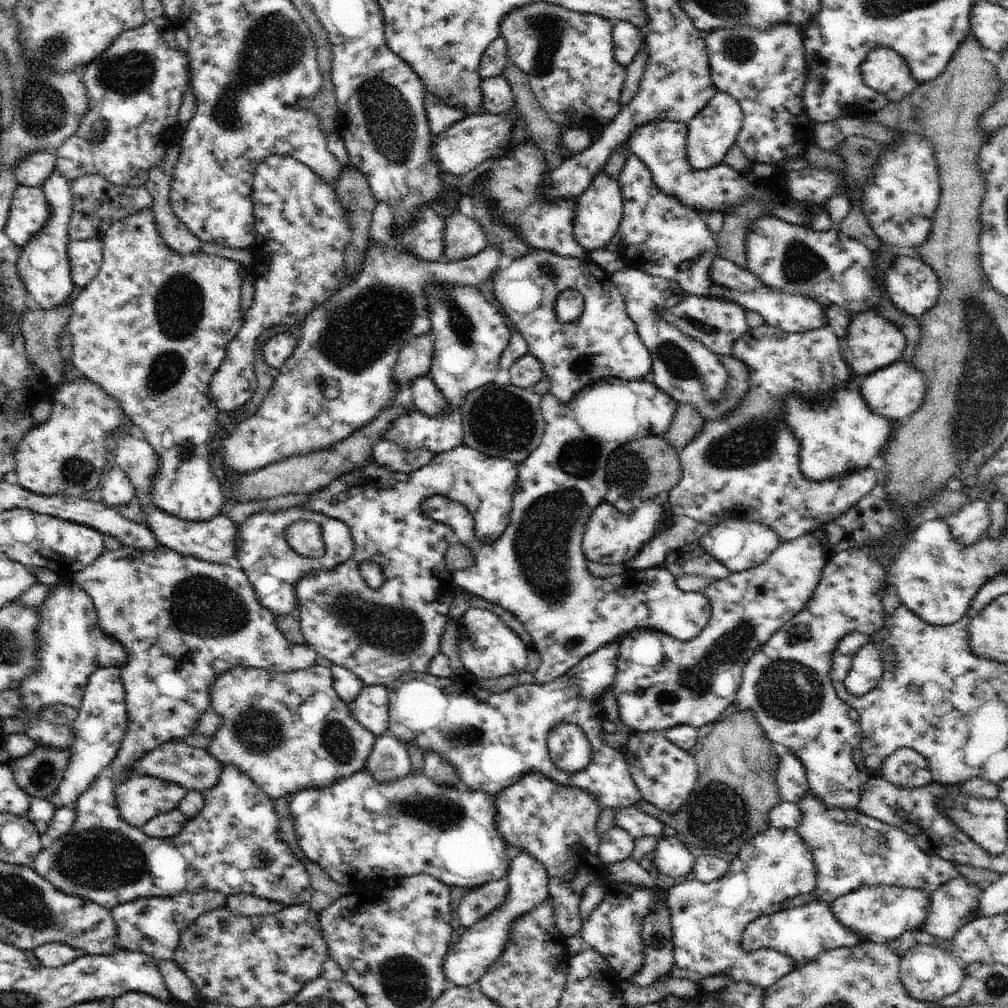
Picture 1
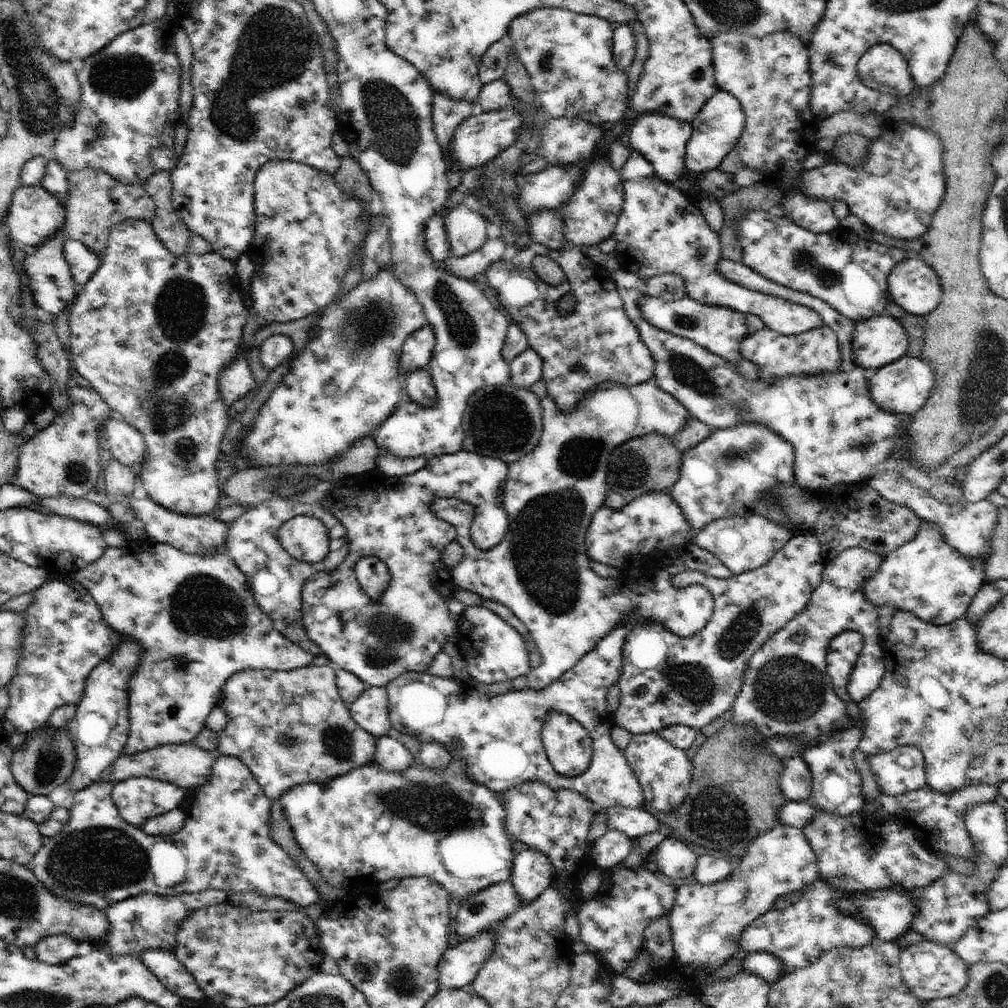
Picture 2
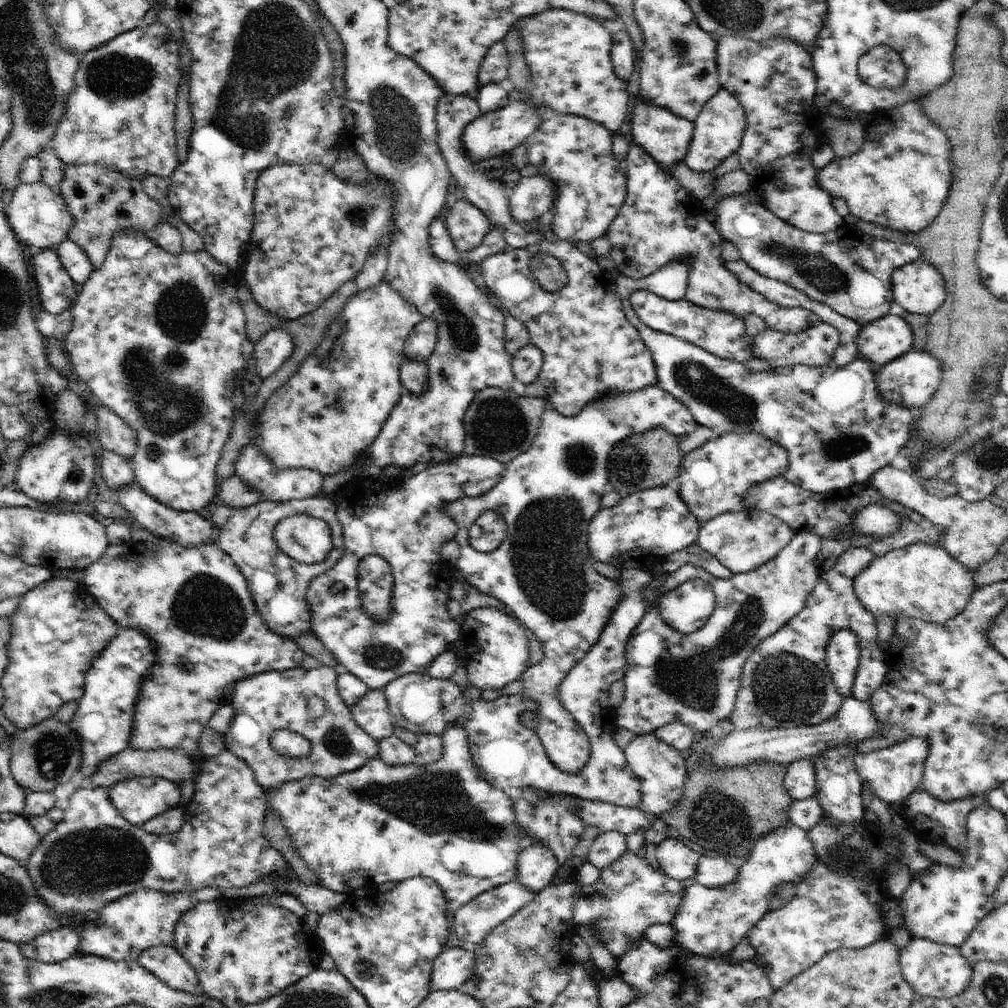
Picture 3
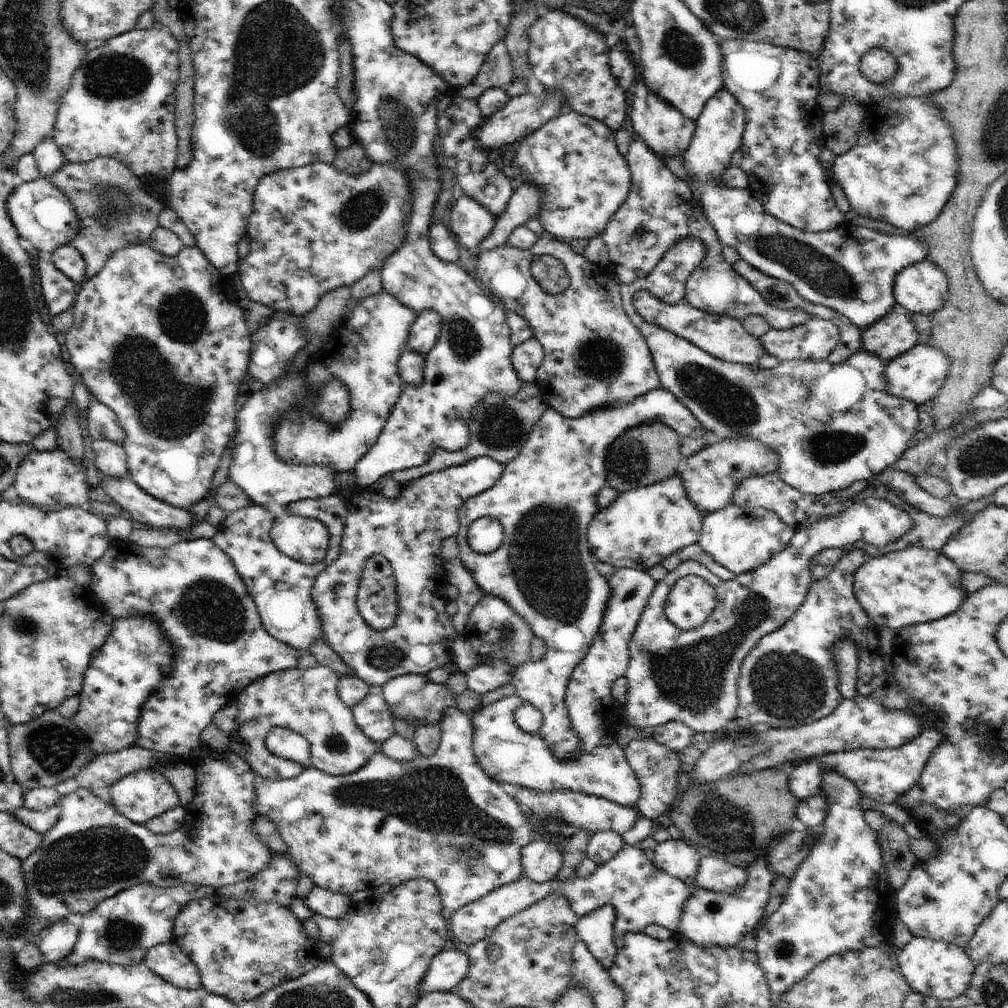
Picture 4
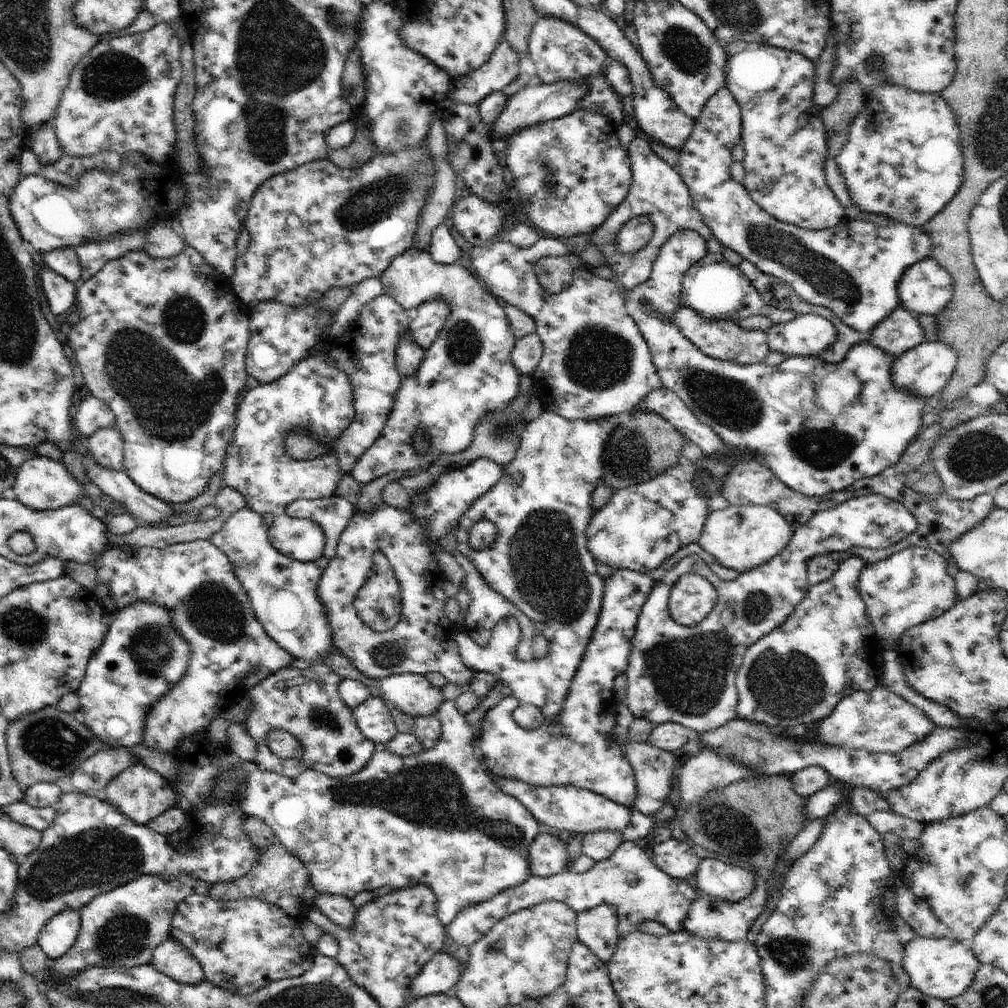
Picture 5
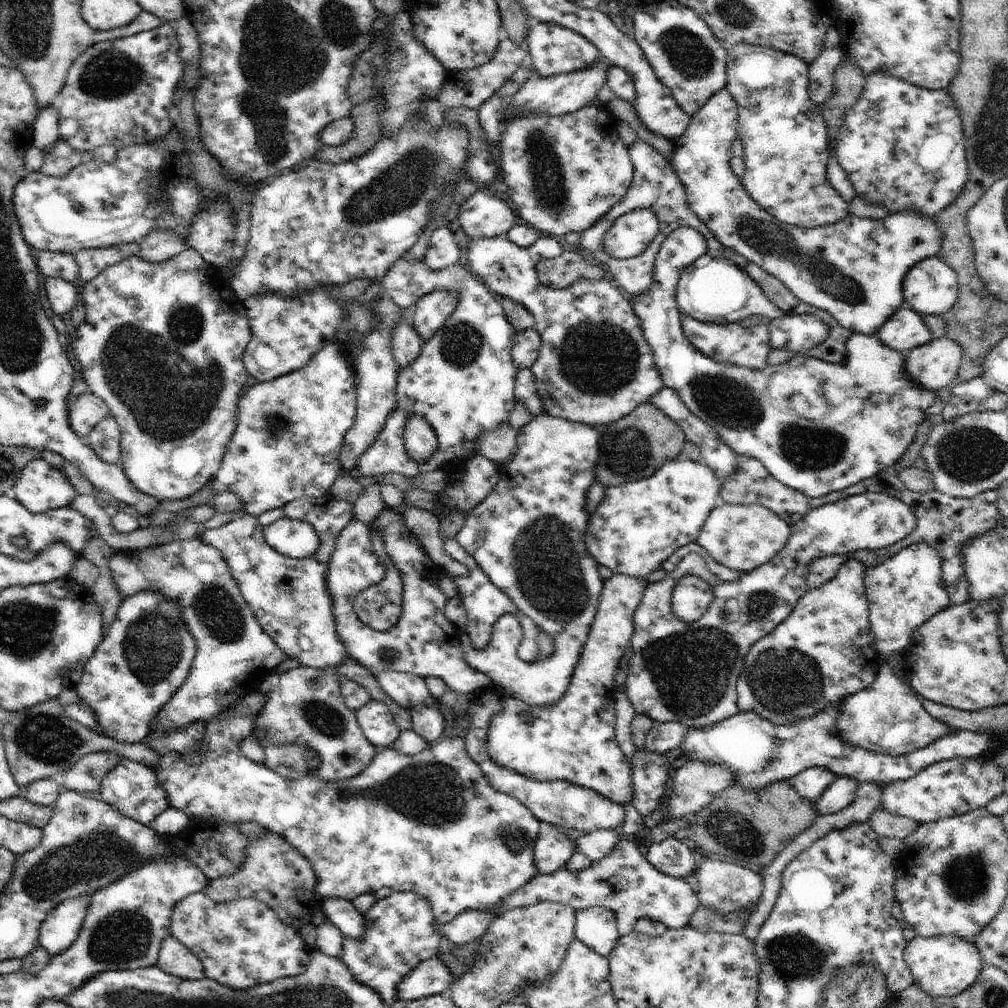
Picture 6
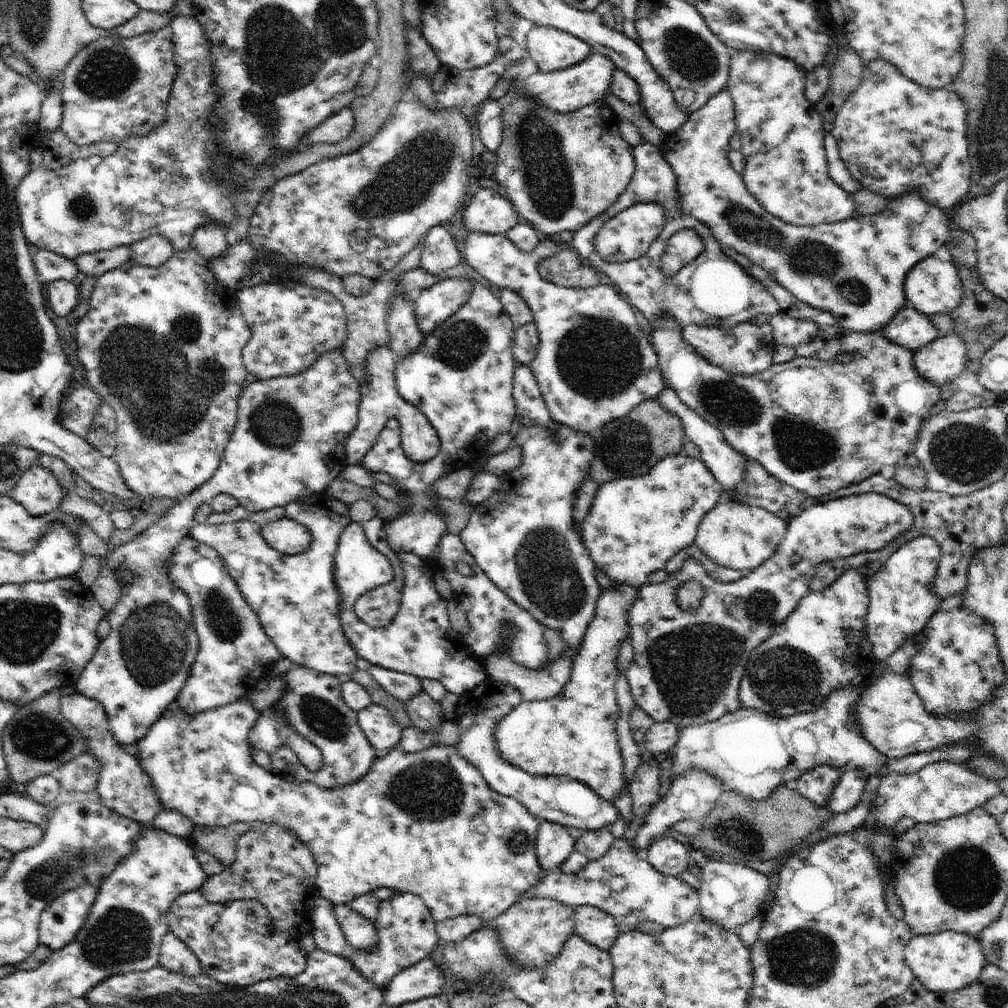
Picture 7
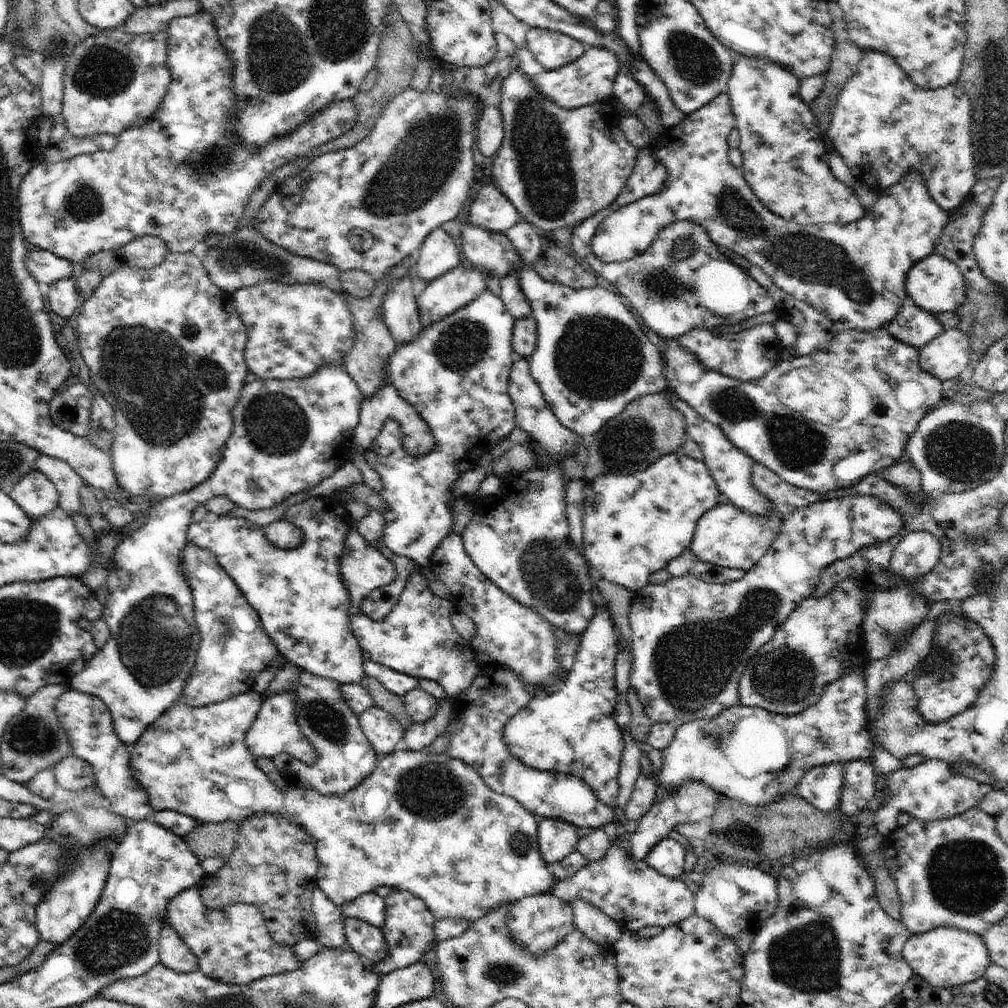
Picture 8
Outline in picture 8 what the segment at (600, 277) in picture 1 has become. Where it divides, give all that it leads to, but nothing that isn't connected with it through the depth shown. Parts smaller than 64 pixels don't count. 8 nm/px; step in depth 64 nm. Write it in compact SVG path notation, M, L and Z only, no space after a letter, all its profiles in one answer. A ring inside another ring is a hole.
M466 224L464 226L464 230L462 231L461 239L461 250L464 252L464 254L466 254L466 259L469 264L476 266L476 268L480 268L480 270L484 270L484 272L488 272L490 277L498 276L498 278L502 279L504 276L508 276L510 272L514 272L514 274L518 276L518 286L520 286L520 289L523 290L524 296L526 296L531 308L531 317L533 317L537 323L536 349L534 350L534 354L532 354L529 359L530 373L538 386L540 386L542 394L544 394L544 400L546 400L548 407L550 410L552 410L552 412L554 412L554 415L556 418L558 418L558 422L560 422L562 426L566 426L566 428L569 430L574 430L574 432L576 432L576 434L579 436L589 439L594 436L598 430L601 430L605 425L608 425L614 418L616 418L616 416L622 414L630 402L636 401L638 398L643 398L644 394L657 394L658 392L662 392L662 390L668 390L662 350L658 350L657 346L650 342L646 334L642 331L640 324L638 324L636 318L634 318L632 312L630 312L630 308L628 307L627 303L614 289L609 288L607 285L601 282L597 286L594 286L594 288L590 289L572 289L564 285L544 281L542 278L540 278L540 276L538 276L536 270L532 268L533 264L528 266L528 264L524 264L524 262L522 262L522 258L518 256L518 252L514 250L514 246L512 246L510 240L504 233L486 231L481 227Z

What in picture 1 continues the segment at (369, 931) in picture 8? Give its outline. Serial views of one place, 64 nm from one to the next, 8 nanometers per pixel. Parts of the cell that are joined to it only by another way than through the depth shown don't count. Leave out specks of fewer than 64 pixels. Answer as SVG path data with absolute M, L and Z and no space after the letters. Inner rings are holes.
M223 763L221 767L223 770L217 785L202 792L204 808L186 821L178 835L167 839L145 835L142 829L124 822L115 797L117 786L108 776L99 774L98 781L78 797L74 826L68 834L55 840L51 848L40 851L32 868L54 888L94 901L109 911L139 898L175 897L207 891L223 892L227 896L253 894L284 906L310 903L313 895L310 875L303 860L280 838L275 801L239 768Z

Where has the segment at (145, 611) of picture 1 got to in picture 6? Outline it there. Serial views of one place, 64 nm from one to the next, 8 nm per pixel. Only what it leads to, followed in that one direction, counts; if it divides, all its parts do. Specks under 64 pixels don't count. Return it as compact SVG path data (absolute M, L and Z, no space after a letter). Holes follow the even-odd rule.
M202 539L172 541L167 545L152 546L137 552L114 551L108 564L120 598L124 600L136 593L152 591L164 595L169 601L176 601L181 606L182 623L185 622L190 634L195 638L197 649L188 676L155 716L151 732L177 731L187 729L195 722L208 722L212 717L232 709L239 698L258 691L262 682L276 670L277 666L289 658L256 620L251 606L246 602L238 583L230 574L222 553Z

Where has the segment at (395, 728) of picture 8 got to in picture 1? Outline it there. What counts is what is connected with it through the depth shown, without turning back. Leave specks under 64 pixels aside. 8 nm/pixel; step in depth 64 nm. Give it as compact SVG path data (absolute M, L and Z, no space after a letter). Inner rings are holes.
M365 685L348 705L352 716L372 734L384 735L389 730L389 690L384 685Z

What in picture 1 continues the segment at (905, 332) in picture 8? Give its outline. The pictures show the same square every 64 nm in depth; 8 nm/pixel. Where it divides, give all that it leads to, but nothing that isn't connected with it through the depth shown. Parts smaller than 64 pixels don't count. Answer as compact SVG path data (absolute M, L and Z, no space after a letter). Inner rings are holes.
M873 309L850 316L845 337L840 343L843 359L852 373L862 379L902 360L906 348L905 334L888 319L874 313Z

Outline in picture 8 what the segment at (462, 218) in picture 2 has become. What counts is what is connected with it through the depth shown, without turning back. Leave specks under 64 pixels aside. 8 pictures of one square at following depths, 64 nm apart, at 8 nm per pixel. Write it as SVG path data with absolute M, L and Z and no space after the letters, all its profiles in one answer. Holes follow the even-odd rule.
M493 183L478 192L468 212L467 225L496 233L505 234L522 220L512 202Z

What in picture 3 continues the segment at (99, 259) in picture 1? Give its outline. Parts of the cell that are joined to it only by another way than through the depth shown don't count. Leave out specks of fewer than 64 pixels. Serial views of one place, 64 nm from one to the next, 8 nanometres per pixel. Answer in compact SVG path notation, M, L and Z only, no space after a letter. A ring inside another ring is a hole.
M66 238L57 248L61 265L68 271L70 278L81 287L95 271L93 262L79 244Z

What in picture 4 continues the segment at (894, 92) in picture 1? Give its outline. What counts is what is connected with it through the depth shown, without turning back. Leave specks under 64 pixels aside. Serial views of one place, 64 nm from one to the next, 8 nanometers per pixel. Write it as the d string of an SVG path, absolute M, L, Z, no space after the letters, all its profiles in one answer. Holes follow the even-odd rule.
M885 48L872 49L867 52L860 61L860 72L871 83L884 84L890 83L897 73L896 57L889 53Z

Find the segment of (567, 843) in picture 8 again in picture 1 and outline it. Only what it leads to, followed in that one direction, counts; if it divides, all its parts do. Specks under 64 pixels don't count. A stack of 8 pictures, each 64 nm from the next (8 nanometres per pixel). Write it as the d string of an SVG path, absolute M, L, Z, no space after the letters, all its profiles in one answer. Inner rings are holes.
M520 853L509 864L505 879L508 881L508 892L503 905L498 905L492 912L481 918L476 924L467 928L455 945L446 953L443 969L449 986L472 987L478 984L479 978L502 956L511 939L511 926L524 913L540 906L549 898L549 878L546 867L532 855Z

